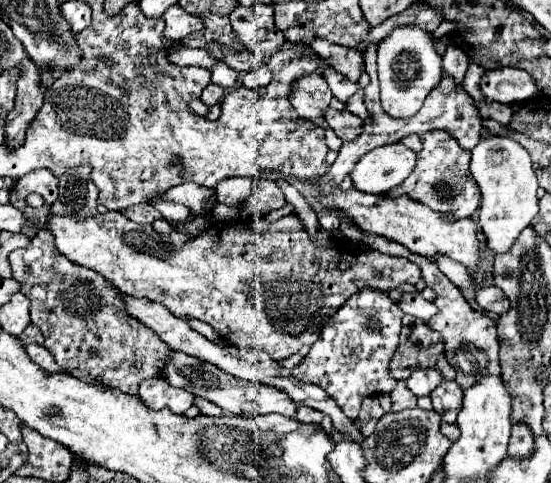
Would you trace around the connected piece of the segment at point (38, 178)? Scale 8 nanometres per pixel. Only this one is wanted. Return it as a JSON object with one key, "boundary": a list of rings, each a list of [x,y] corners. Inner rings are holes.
{"boundary":[[[41,169],[41,171],[31,171],[29,175],[25,175],[25,177],[19,179],[17,193],[19,193],[23,199],[25,199],[29,193],[39,193],[39,195],[45,199],[45,203],[51,205],[51,203],[57,199],[57,179],[55,179],[49,171],[45,171],[45,169]]]}

